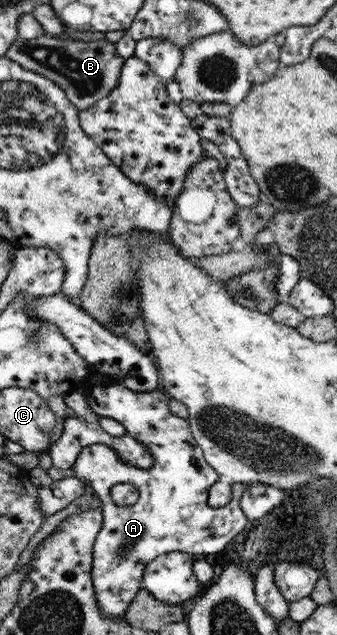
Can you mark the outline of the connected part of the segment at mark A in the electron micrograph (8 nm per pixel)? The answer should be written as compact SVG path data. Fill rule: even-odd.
M109 383L101 387L95 385L87 390L86 400L98 416L110 417L123 424L126 433L143 443L153 457L151 467L137 468L121 460L117 450L109 444L91 444L83 448L75 465L71 467L75 471L75 477L84 477L90 481L90 485L102 502L102 529L94 543L91 580L95 586L99 610L107 618L119 618L127 611L137 592L142 589L145 567L153 559L171 551L181 551L193 556L217 554L245 529L248 520L241 510L240 498L247 484L232 484L232 499L223 508L214 509L208 505L209 489L219 480L218 473L206 462L203 450L195 441L187 419L171 413L171 399L163 389L136 392L124 385ZM117 483L129 483L137 489L139 498L134 505L120 507L113 503L110 492Z

